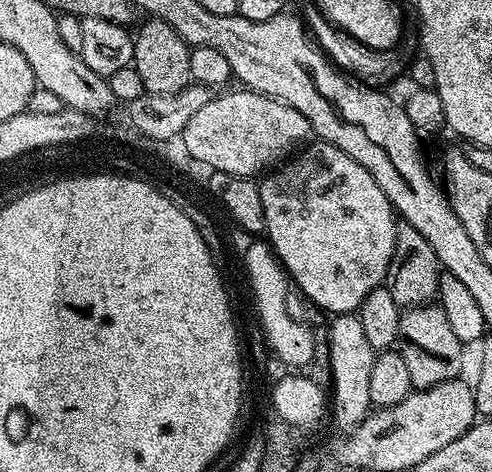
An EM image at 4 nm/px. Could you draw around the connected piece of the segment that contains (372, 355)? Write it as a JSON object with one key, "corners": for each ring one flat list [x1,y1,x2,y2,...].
{"corners":[[340,313,330,320,331,330,327,333,327,357,331,360,329,413,331,417,335,416,337,428,354,431,373,409,369,399,369,374,373,372,377,350,369,347,365,331,355,313]]}

